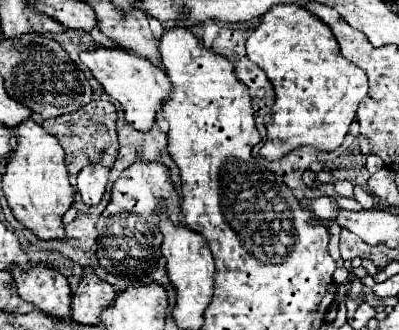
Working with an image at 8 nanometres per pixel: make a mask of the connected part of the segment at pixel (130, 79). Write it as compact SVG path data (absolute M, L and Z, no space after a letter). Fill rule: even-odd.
M106 47L80 53L80 61L102 83L104 91L122 105L124 119L136 131L150 131L152 129L158 109L168 101L168 95L172 93L172 83L162 69L154 67L148 59L144 59L136 53L130 53L124 49L106 49Z

